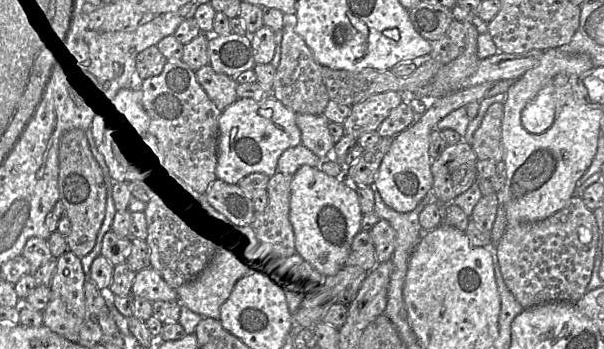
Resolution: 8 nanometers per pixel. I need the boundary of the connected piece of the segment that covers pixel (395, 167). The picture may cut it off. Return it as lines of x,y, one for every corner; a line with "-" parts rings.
483,83
438,98
424,114
417,115
417,119
410,126
393,136
393,142
380,164
374,181
374,186
386,205
398,212
409,212
420,203
431,190
433,183
429,144
437,123
450,112
485,98
494,84

